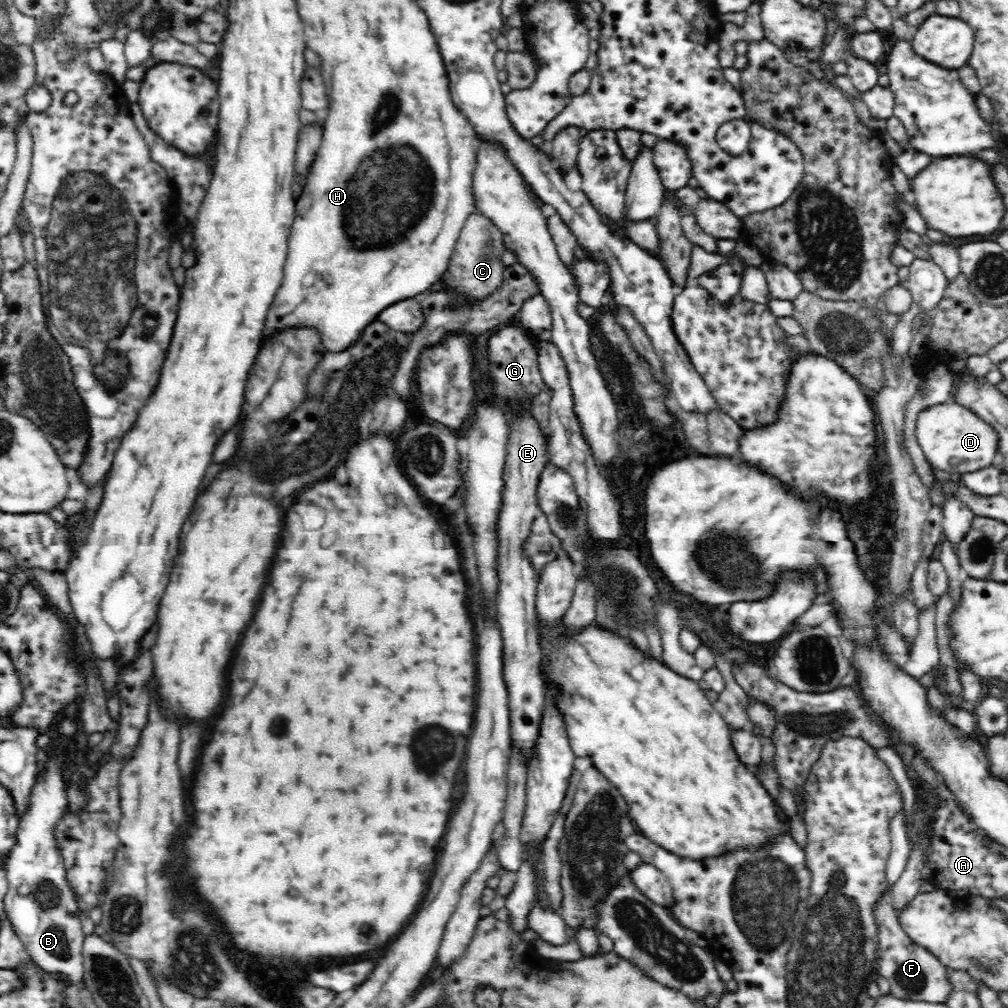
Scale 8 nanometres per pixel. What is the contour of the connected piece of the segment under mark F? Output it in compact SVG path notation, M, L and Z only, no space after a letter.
M888 891L876 906L878 923L878 951L875 965L876 973L883 976L891 986L891 994L900 999L925 1000L930 1003L946 1003L951 992L947 967L928 950L921 948L905 933L898 917L895 916Z

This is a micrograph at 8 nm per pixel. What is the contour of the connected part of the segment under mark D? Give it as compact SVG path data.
M940 403L920 412L915 437L929 467L950 475L964 475L993 466L998 458L998 434L990 423L961 404Z

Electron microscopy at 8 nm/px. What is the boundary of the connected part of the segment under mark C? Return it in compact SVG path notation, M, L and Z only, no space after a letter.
M478 208L469 214L459 234L449 266L439 280L441 284L439 290L451 294L449 306L453 310L460 310L468 304L480 304L488 300L502 286L504 270L507 268L502 261L502 254L505 251L502 238L502 232L499 232L493 222L483 216Z

